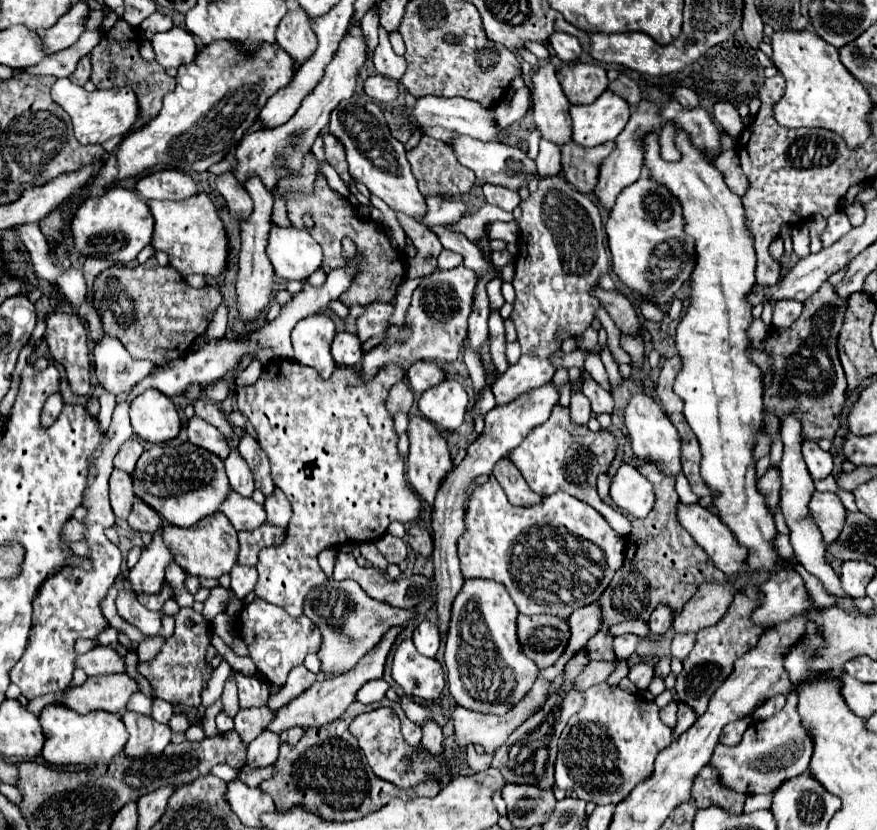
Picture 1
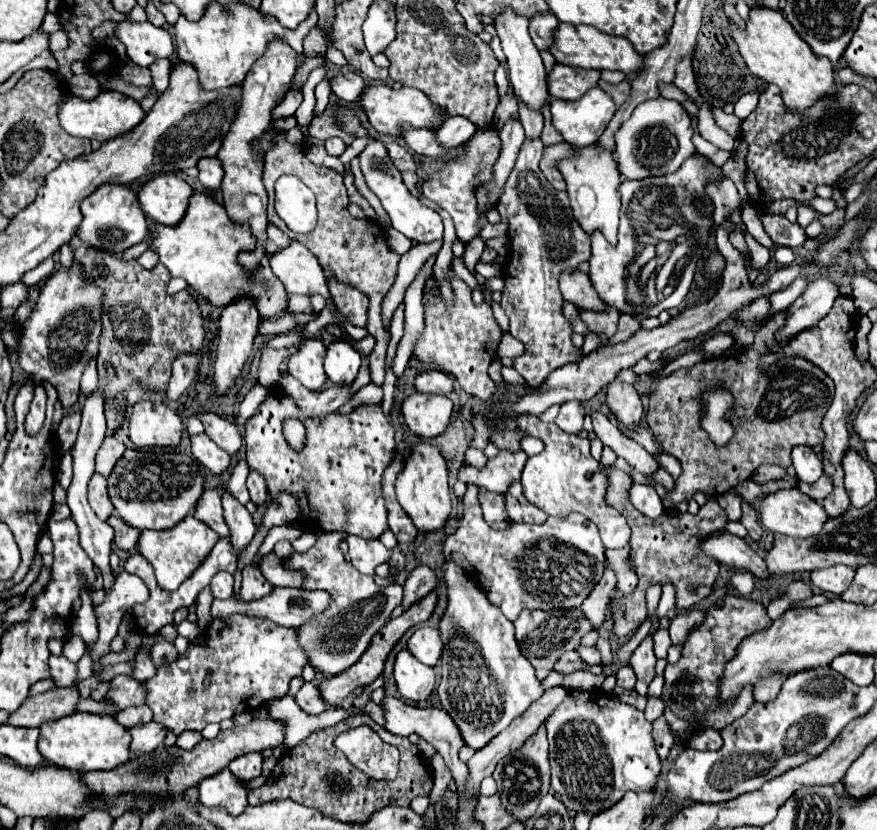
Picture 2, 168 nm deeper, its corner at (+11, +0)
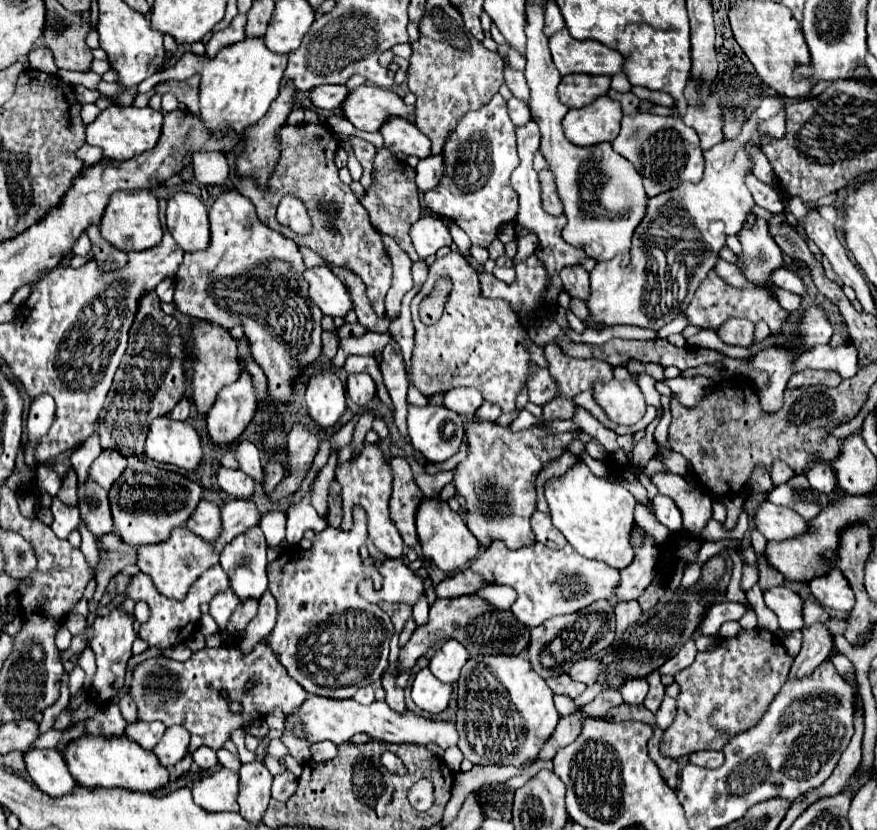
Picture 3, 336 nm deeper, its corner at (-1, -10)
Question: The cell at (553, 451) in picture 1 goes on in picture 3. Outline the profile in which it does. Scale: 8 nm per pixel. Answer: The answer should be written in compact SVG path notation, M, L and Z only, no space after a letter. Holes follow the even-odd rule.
M577 460L563 476L547 480L545 500L555 528L563 532L579 554L603 560L617 570L631 564L633 548L629 544L629 532L635 526L633 508L637 502L627 488L617 486L607 478L597 478L583 460Z

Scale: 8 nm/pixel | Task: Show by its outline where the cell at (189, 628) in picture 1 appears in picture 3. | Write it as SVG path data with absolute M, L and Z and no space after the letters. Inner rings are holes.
M111 704L103 710L99 710L89 722L87 722L87 734L103 734L103 736L123 736L127 728L127 720L123 718L117 704Z

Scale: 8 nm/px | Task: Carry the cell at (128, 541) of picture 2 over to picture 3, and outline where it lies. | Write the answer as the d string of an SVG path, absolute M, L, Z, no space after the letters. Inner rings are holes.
M105 534L101 538L101 542L103 542L105 552L101 554L101 562L99 562L97 572L95 572L97 592L95 592L95 598L89 602L91 608L95 608L95 604L103 596L103 592L105 592L105 588L109 584L109 578L119 574L125 566L137 562L137 548L129 546L129 544L123 544L123 540L119 540L119 536Z

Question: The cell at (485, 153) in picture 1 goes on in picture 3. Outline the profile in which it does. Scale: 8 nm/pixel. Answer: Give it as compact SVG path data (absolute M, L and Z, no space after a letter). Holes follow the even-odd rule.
M391 118L383 124L381 134L385 138L385 146L395 154L427 158L431 154L431 140L419 132L419 128L403 118Z

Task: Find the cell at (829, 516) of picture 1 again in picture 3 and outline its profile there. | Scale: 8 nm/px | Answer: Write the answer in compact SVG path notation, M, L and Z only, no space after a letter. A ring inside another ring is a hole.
M761 502L761 506L753 514L753 520L757 530L767 540L789 540L811 530L811 524L797 512L791 512L791 508L775 506L771 502Z

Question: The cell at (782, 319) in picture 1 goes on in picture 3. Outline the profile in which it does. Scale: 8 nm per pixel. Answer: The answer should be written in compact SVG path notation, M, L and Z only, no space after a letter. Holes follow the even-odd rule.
M731 318L727 320L719 330L717 330L719 338L725 344L733 344L733 346L751 346L753 336L755 336L755 324L751 324L751 320L743 320L743 318Z

